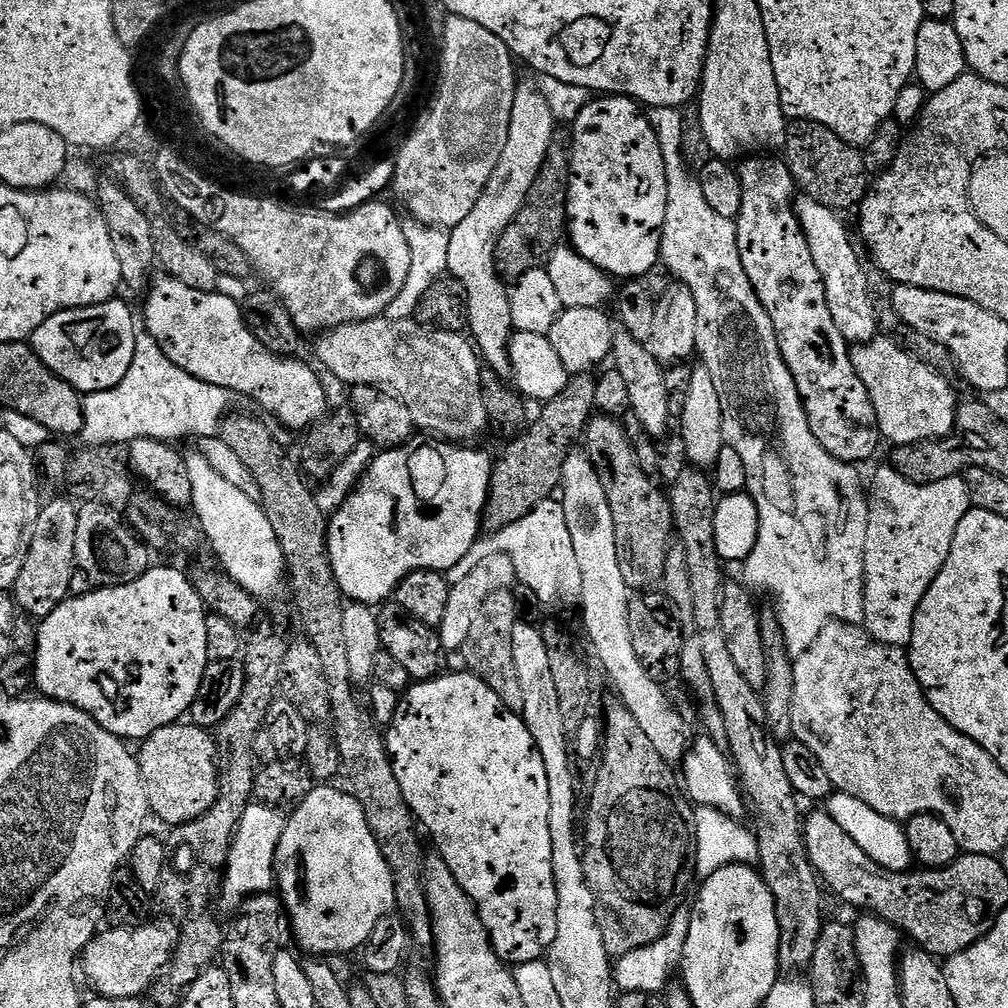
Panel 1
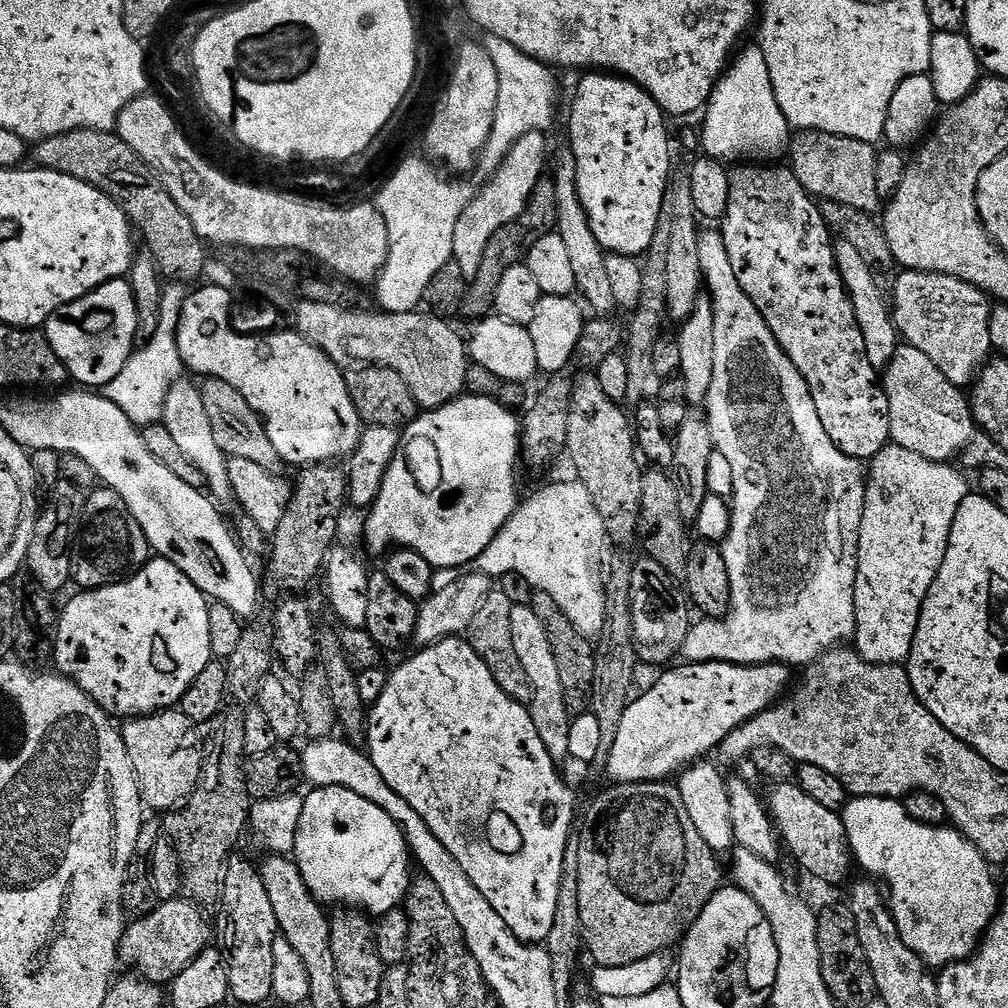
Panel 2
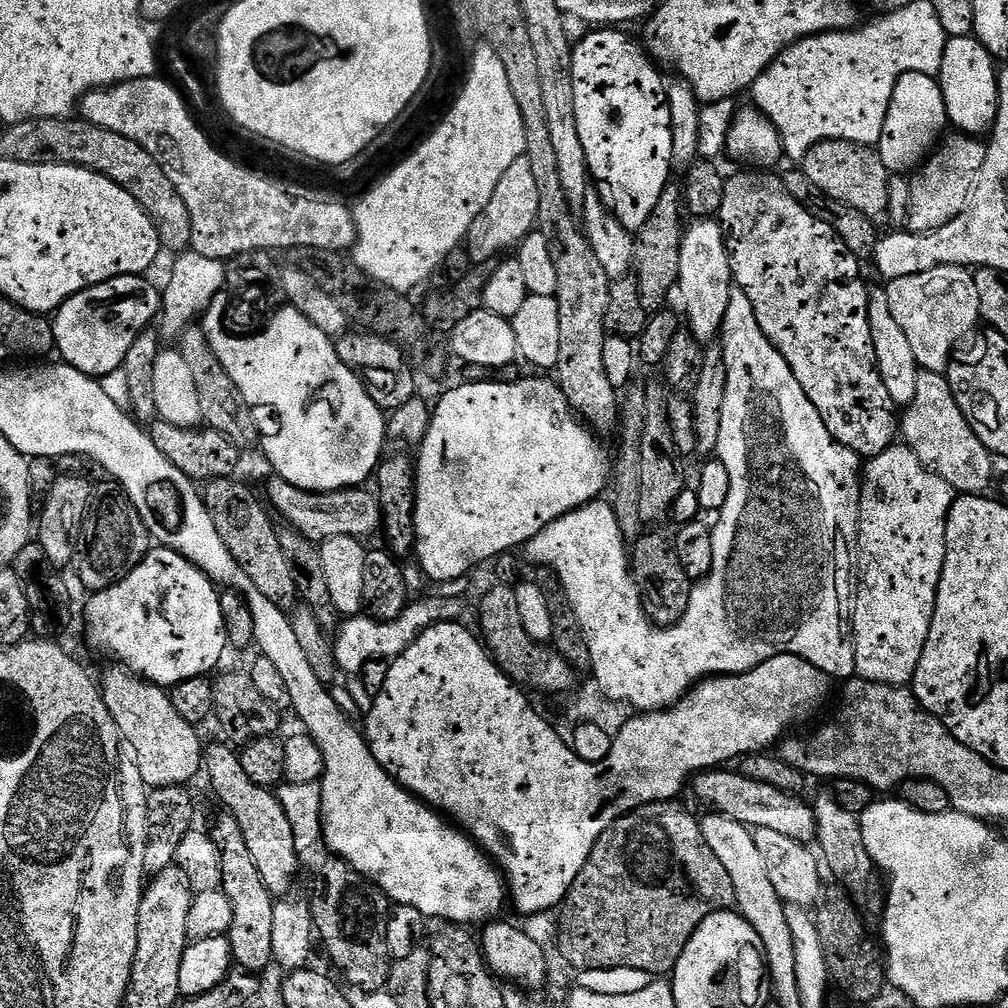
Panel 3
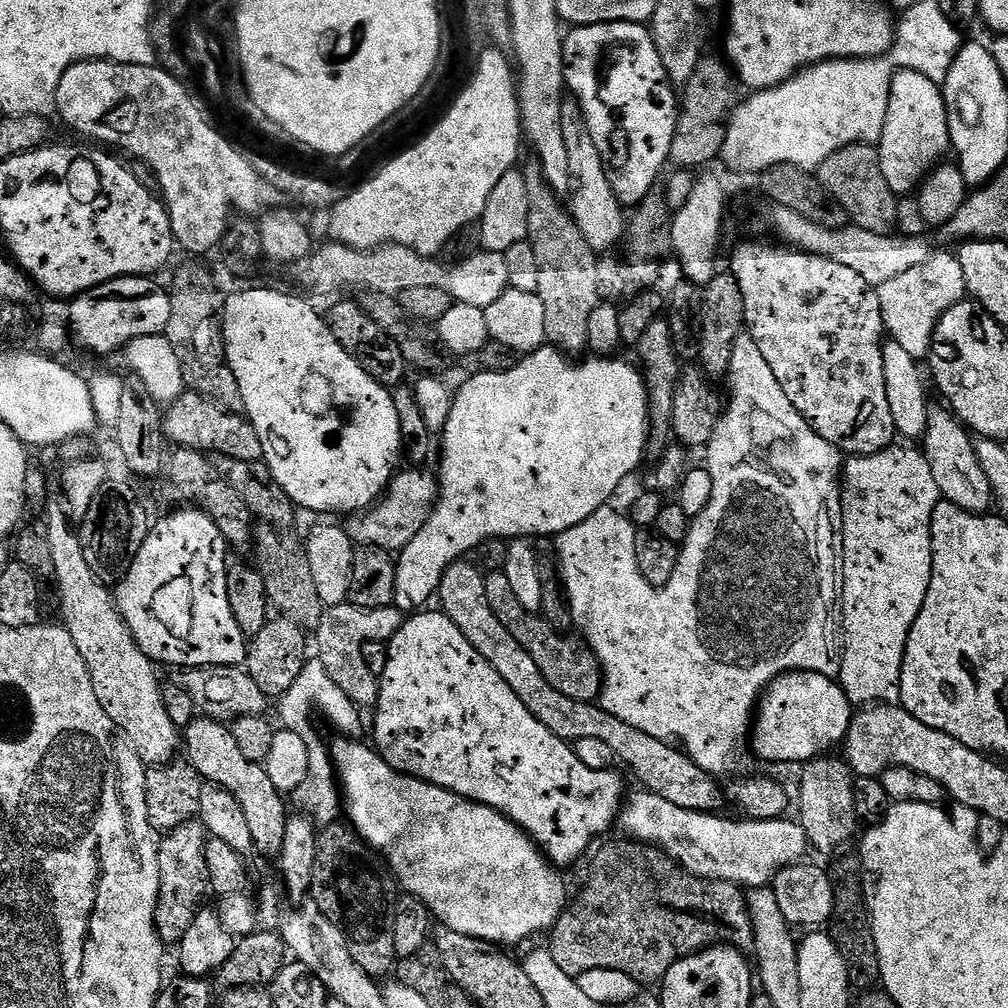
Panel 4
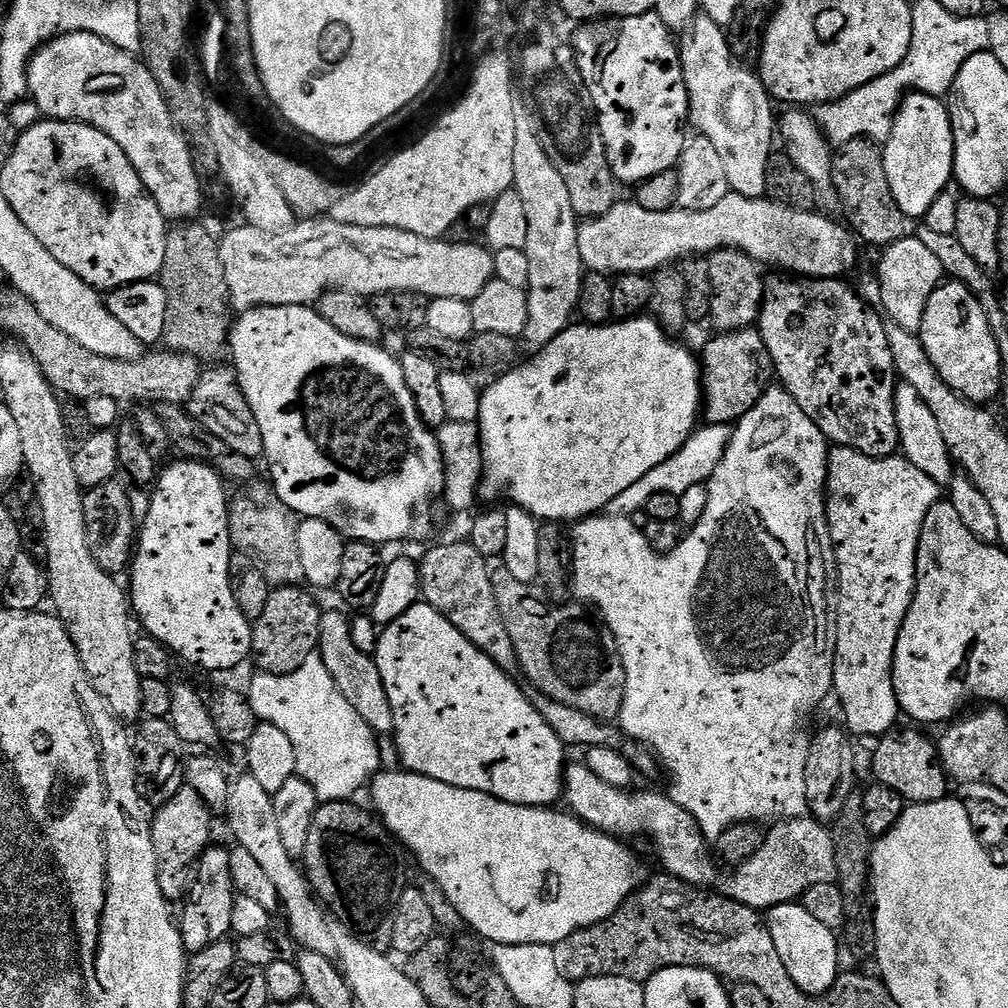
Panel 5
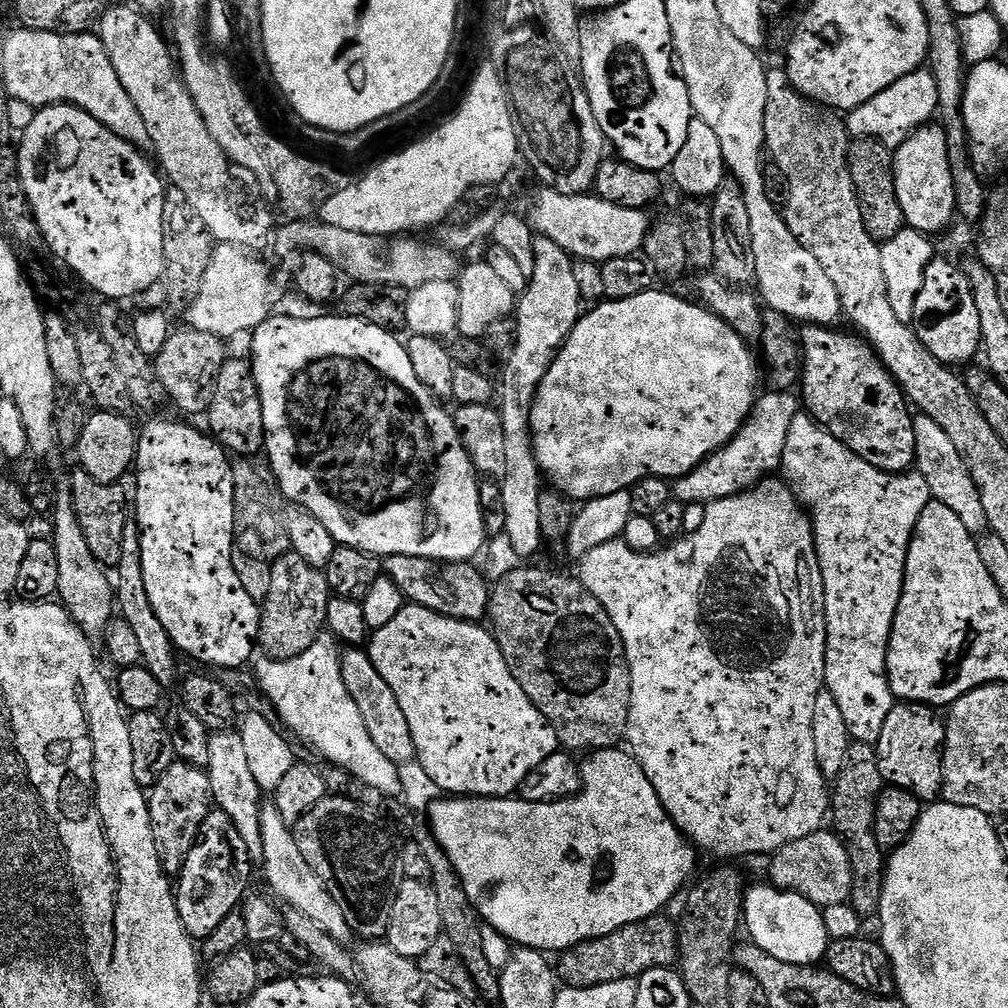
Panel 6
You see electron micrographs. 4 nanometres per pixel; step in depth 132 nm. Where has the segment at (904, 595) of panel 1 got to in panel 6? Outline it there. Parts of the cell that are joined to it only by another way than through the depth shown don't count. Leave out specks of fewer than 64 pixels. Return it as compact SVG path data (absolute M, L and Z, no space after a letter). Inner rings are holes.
M798 414L794 422L790 422L790 434L786 434L786 450L780 459L780 468L782 476L790 485L793 492L796 493L796 499L806 509L811 522L814 542L816 543L816 553L818 554L818 566L822 574L824 583L824 617L826 618L826 670L824 671L824 686L838 702L839 709L842 710L843 717L846 718L846 727L851 739L858 744L870 744L875 746L878 738L882 734L882 726L886 722L886 714L890 714L894 697L892 688L888 685L888 643L890 634L894 626L894 614L898 610L898 602L902 598L902 586L904 585L904 575L906 574L906 554L914 534L914 526L918 526L918 518L922 518L922 510L931 502L930 486L926 486L926 478L915 470L906 472L883 472L870 462L858 458L854 450L847 448L834 434L830 434L824 428L820 427L811 416L807 414Z

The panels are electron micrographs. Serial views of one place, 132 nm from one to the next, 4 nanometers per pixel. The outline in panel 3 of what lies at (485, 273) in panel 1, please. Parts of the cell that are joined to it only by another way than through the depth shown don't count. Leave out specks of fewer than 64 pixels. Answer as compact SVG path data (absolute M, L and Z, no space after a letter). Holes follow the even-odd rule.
M525 155L510 162L510 170L498 178L490 202L486 202L484 212L474 218L466 237L469 261L476 266L487 265L487 260L495 261L499 252L515 249L521 240L528 237L536 228L538 218L538 186L534 183L534 174L530 171L530 162Z

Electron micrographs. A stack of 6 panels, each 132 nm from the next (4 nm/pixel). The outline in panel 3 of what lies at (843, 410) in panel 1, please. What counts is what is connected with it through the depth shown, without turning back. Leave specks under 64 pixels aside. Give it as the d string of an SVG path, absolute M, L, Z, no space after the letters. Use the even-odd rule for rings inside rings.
M736 170L724 181L724 193L718 213L718 223L724 230L724 243L728 246L728 257L732 267L732 279L735 287L741 288L750 298L750 306L754 306L754 318L758 318L758 326L762 326L762 334L771 342L786 358L794 378L806 390L806 398L814 402L818 414L822 414L822 422L826 422L826 430L830 430L839 444L854 450L861 458L871 458L882 454L887 448L892 447L898 436L898 406L890 398L890 393L886 391L885 384L882 383L882 374L876 365L876 355L872 345L872 331L868 321L868 293L869 285L864 285L864 280L860 277L860 260L855 256L853 249L846 243L826 222L814 218L810 210L806 210L796 201L784 188L783 179L772 170Z

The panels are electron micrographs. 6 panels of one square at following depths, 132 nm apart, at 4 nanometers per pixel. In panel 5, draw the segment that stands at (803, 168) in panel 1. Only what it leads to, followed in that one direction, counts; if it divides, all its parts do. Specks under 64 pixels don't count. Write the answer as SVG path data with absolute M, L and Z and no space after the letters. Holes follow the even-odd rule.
M865 139L839 145L832 157L832 188L837 198L844 203L844 212L848 215L847 223L851 231L861 241L864 239L877 250L883 250L894 242L909 239L910 220L904 215L898 202L894 202L894 190L890 190L890 182L886 178L881 145Z

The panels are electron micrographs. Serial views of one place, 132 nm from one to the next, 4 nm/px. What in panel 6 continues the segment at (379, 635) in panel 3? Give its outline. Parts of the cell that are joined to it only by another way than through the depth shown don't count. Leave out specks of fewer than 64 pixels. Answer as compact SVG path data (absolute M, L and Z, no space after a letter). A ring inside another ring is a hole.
M352 646L341 655L340 669L342 682L346 682L346 690L350 690L350 698L354 698L354 706L358 706L358 714L362 714L362 722L366 722L366 731L374 738L374 746L390 758L396 765L405 764L416 759L414 734L410 734L410 722L406 722L406 714L402 714L402 706L398 706L398 698L394 698L394 690L386 686L382 674L374 666L367 651Z

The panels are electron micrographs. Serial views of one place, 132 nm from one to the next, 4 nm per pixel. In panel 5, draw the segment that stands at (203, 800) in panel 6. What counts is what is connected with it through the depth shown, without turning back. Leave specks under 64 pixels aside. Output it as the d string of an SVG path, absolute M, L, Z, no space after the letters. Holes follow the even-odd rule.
M187 786L180 788L170 802L159 805L151 817L154 858L158 866L158 886L165 900L183 901L196 878L196 866L200 856L210 847L213 813L202 798ZM156 812L156 816L155 816Z

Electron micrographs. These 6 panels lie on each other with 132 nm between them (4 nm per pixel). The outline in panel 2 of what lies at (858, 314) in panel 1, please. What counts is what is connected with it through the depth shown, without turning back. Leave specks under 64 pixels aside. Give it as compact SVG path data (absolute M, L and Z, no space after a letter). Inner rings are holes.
M840 238L835 241L835 246L836 265L848 287L848 297L854 306L854 318L858 318L858 330L862 330L862 342L866 342L866 358L870 358L870 366L883 370L894 358L898 347L896 321L892 319L889 297L880 289L871 266L864 261L863 254L856 249L859 247L853 241Z

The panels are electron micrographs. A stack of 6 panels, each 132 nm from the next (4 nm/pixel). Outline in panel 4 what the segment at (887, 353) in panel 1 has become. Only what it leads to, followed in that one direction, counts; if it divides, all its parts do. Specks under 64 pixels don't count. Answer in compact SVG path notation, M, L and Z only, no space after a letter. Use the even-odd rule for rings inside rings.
M933 407L929 411L928 425L922 437L922 451L930 462L930 471L934 474L934 482L938 482L943 499L967 512L984 514L993 507L992 487L986 478L986 470L982 470L982 462L978 462L973 433L947 407Z

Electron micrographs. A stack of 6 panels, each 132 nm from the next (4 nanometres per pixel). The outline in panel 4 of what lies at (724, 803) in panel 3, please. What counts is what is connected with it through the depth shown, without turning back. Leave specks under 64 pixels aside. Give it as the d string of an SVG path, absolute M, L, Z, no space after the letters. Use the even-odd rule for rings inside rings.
M468 558L456 560L444 571L438 593L438 601L440 600L441 604L439 607L444 615L450 618L450 622L454 622L454 626L458 626L458 630L462 630L462 634L466 634L466 642L470 642L470 646L474 646L474 650L478 650L478 654L482 654L482 658L486 658L486 662L490 662L490 666L494 666L494 670L498 670L498 674L506 682L506 686L510 686L510 690L514 690L514 694L518 694L522 706L526 706L526 710L530 710L530 714L534 714L534 718L538 718L538 722L542 722L542 726L546 726L546 730L550 730L550 734L554 734L559 740L575 742L582 738L598 738L599 741L606 742L606 746L610 746L610 750L614 750L617 761L621 765L624 763L636 775L636 780L640 783L637 785L643 791L658 794L658 798L666 798L666 802L674 802L674 806L682 806L682 810L715 813L719 809L716 807L720 804L721 781L717 777L711 776L706 770L702 770L702 766L698 766L690 759L687 752L673 746L669 741L659 740L650 734L642 734L642 730L630 726L630 722L622 722L622 718L614 718L614 714L610 714L600 707L599 703L578 698L566 698L566 694L562 694L562 690L554 690L554 686L550 686L550 682L546 682L542 670L538 670L538 662L534 662L534 658L530 658L530 654L526 654L522 642L518 642L518 638L514 638L514 634L510 634L508 627L498 619L498 614L494 614L494 610L490 610L490 598L486 598L485 573L475 563L472 565L470 561L471 559Z

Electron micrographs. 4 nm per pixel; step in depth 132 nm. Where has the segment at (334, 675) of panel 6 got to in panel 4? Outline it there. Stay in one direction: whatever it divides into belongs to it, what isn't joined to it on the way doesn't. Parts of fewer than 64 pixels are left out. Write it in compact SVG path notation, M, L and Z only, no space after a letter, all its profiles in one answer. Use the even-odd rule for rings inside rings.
M312 658L307 661L298 674L298 682L286 690L284 696L279 697L280 720L287 731L298 734L303 738L304 744L308 747L308 769L302 778L302 786L294 794L294 800L301 813L312 820L316 826L325 824L335 824L342 816L342 789L338 783L336 774L336 765L332 762L332 754L327 743L320 741L318 733L312 729L312 707L318 711L324 712L324 716L337 728L337 733L347 734L349 737L356 738L361 734L364 724L360 721L360 712L357 701L346 698L338 686L334 686L334 678L326 674L326 666L318 658Z

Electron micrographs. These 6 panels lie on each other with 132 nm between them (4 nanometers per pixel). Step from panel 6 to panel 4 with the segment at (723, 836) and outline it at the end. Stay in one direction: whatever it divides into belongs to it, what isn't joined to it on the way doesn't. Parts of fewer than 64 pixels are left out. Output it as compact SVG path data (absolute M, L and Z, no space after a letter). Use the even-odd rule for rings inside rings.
M742 334L734 342L734 358L730 362L730 381L732 380L732 401L727 401L724 415L720 417L720 425L708 443L706 467L714 482L714 494L710 494L707 510L699 518L691 521L688 536L680 548L678 566L667 584L657 586L645 580L638 566L636 557L635 524L622 511L615 512L612 506L605 506L586 518L578 526L567 528L555 537L555 555L558 557L558 568L562 573L562 584L566 589L566 599L572 610L575 627L581 628L583 639L600 660L600 670L604 674L604 687L600 689L600 707L614 714L614 718L622 718L622 722L630 722L642 734L650 734L659 740L675 742L688 757L702 770L711 776L724 778L727 772L736 768L740 760L740 747L745 746L746 737L754 724L754 713L758 707L762 693L772 681L783 676L785 672L817 672L836 678L840 674L841 645L838 643L838 616L832 611L838 608L838 537L844 531L842 518L842 453L826 438L819 436L808 424L808 420L798 410L794 410L794 402L786 398L786 390L778 386L778 378L774 378L774 370L762 358L762 350L754 342L754 338Z

